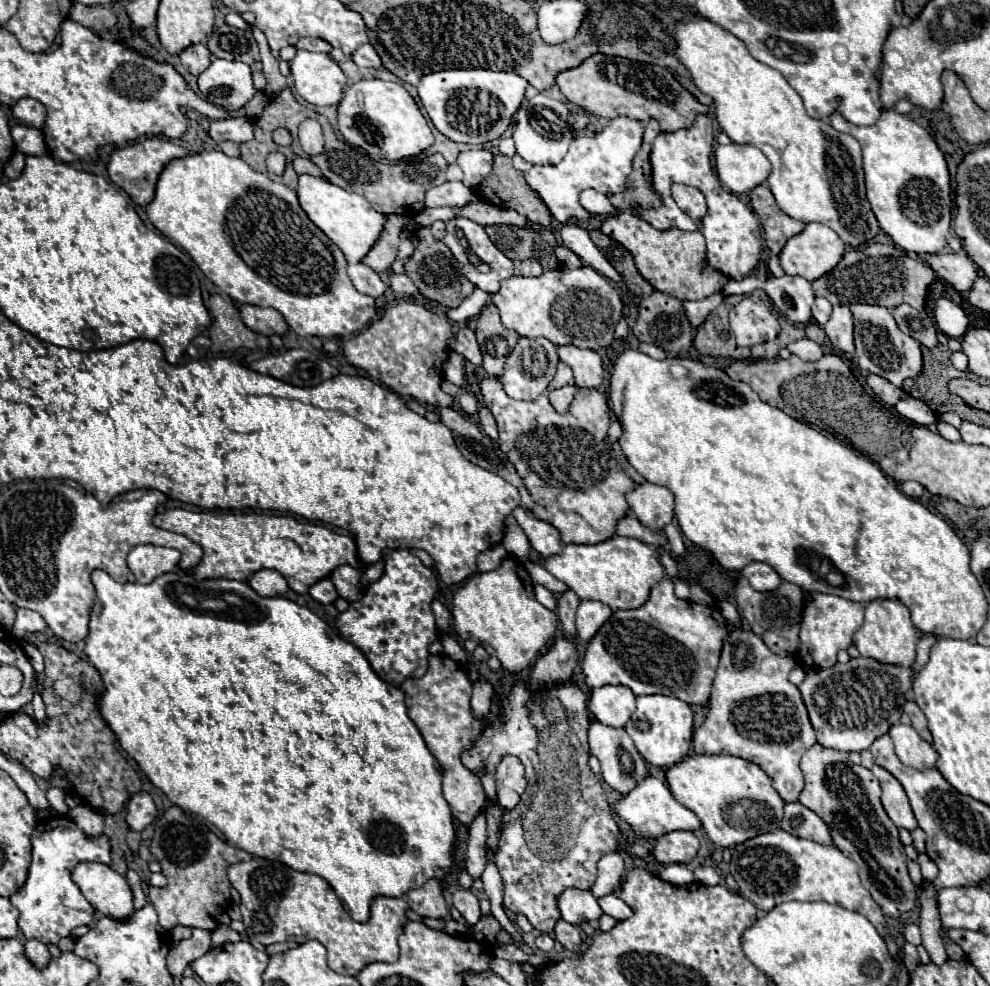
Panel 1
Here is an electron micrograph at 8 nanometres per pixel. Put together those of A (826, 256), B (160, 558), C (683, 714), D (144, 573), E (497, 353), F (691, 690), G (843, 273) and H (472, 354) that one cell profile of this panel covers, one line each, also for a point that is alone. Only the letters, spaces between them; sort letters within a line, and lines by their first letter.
A
B D
C
E
F
G
H

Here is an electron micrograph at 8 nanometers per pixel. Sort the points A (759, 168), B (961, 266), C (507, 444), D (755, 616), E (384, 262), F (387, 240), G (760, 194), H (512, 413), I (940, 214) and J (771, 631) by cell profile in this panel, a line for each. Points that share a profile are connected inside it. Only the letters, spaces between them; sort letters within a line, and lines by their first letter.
A
B
C H
D J
E F
G
I

